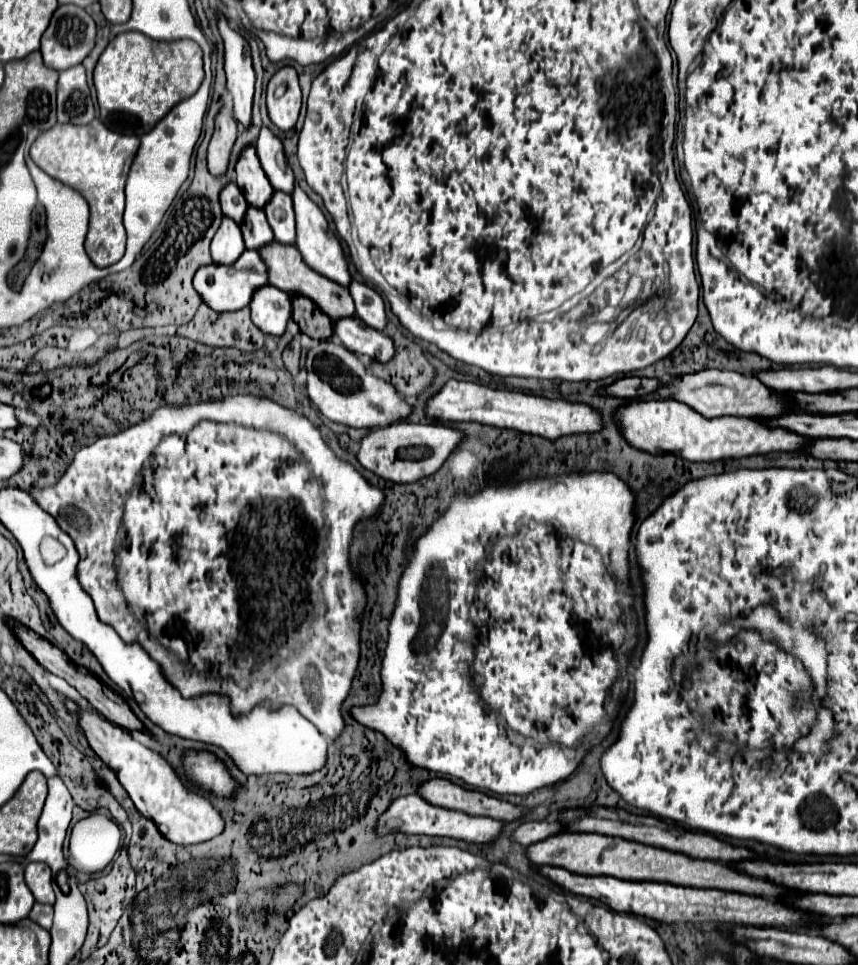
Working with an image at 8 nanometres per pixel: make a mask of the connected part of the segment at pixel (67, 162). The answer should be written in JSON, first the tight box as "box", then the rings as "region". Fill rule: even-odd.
{"box":[31,119,139,267],"region":[[[99,119],[85,127],[57,123],[49,131],[41,133],[31,145],[31,159],[51,177],[75,187],[91,207],[91,223],[85,241],[87,255],[97,267],[109,267],[117,263],[125,253],[125,179],[133,157],[139,149],[139,137],[117,135],[109,131]]]}

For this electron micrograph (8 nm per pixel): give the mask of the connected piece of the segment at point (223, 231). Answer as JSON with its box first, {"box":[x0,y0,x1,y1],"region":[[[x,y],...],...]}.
{"box":[211,217,245,265],"region":[[[223,217],[219,231],[215,233],[211,241],[213,263],[215,265],[233,265],[237,257],[241,257],[243,251],[245,251],[245,245],[241,239],[241,229],[237,227],[237,223]]]}

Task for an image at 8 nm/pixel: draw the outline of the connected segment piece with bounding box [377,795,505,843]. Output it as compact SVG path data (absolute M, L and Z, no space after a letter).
M407 795L407 797L395 799L389 805L389 811L385 811L379 819L377 831L379 835L401 831L401 833L417 833L417 835L433 835L433 837L451 837L451 839L459 839L467 843L493 843L501 835L503 825L505 825L503 821L497 821L491 817L467 815L463 811L453 811L453 809L431 805L419 795Z

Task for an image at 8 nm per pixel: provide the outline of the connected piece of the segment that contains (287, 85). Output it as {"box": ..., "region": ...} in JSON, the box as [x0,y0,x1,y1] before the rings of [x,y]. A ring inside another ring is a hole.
{"box":[267,67,301,131],"region":[[[293,67],[277,71],[267,85],[267,111],[273,125],[281,131],[291,131],[301,111],[301,89]],[[279,87],[283,87],[279,95]]]}

